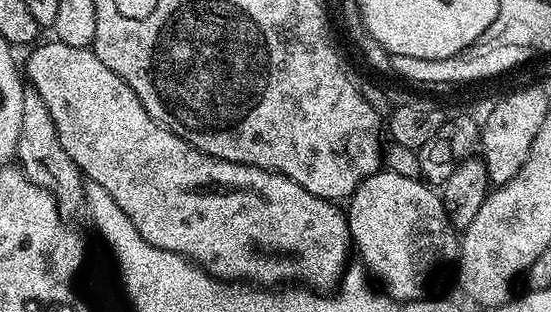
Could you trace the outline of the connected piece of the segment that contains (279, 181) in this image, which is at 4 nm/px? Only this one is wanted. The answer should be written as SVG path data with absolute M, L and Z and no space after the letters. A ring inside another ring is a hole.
M57 38L51 39L51 44L41 44L31 47L29 49L29 52L31 51L30 57L27 58L26 64L24 60L25 79L38 91L40 98L48 98L48 102L54 102L56 98L62 98L62 94L80 94L80 92L106 94L104 110L114 114L116 132L122 132L122 146L124 146L122 150L126 154L130 152L128 156L138 156L138 158L130 158L130 160L140 160L140 162L118 162L118 170L106 170L104 186L108 186L108 190L112 190L112 196L118 198L116 206L124 214L128 214L132 226L136 226L136 230L140 230L140 238L152 242L152 246L160 246L160 250L168 250L186 257L187 260L192 261L199 268L203 268L207 274L215 276L223 282L245 282L251 286L286 286L293 282L295 285L323 294L337 289L342 282L342 273L348 267L346 255L352 252L350 227L346 221L346 213L337 203L325 200L308 190L304 190L304 186L292 182L292 178L288 178L282 172L275 172L269 168L248 166L240 162L228 162L215 156L209 156L207 152L201 152L198 148L193 148L188 142L184 142L176 134L169 132L167 128L157 125L152 117L144 116L144 110L140 110L142 103L136 102L134 91L120 77L112 74L112 70L108 70L108 66L104 66L104 62L100 62L100 58L90 48L73 48L67 44L62 44ZM112 94L120 94L120 96L124 96L124 100L114 100Z

